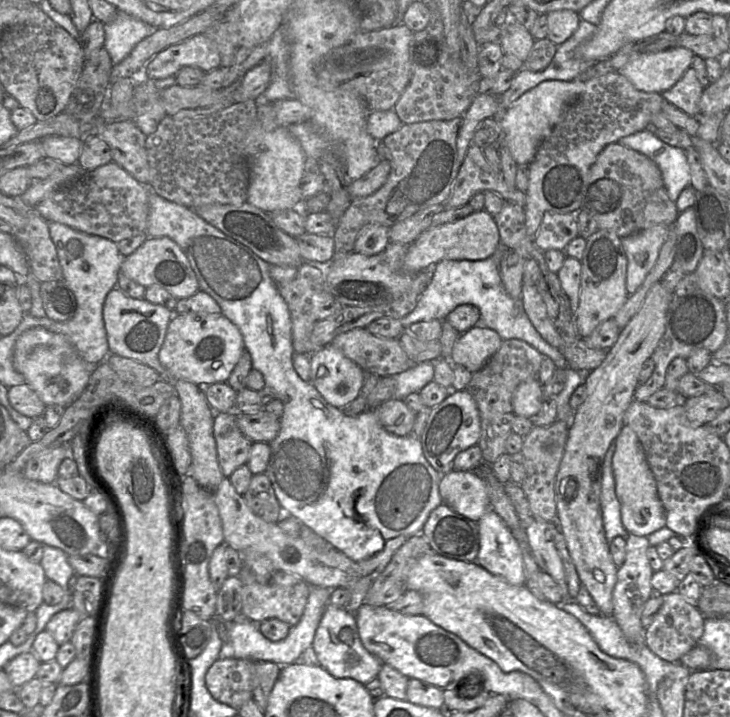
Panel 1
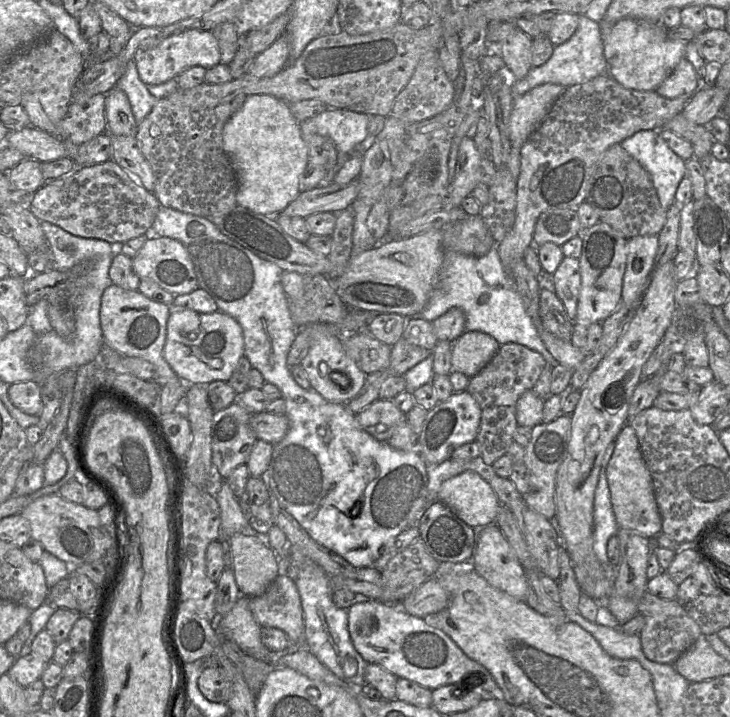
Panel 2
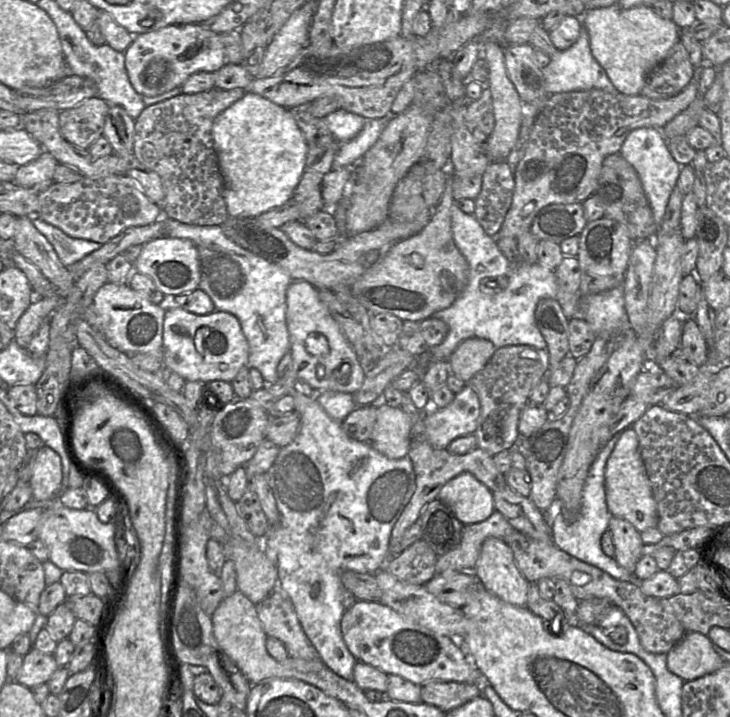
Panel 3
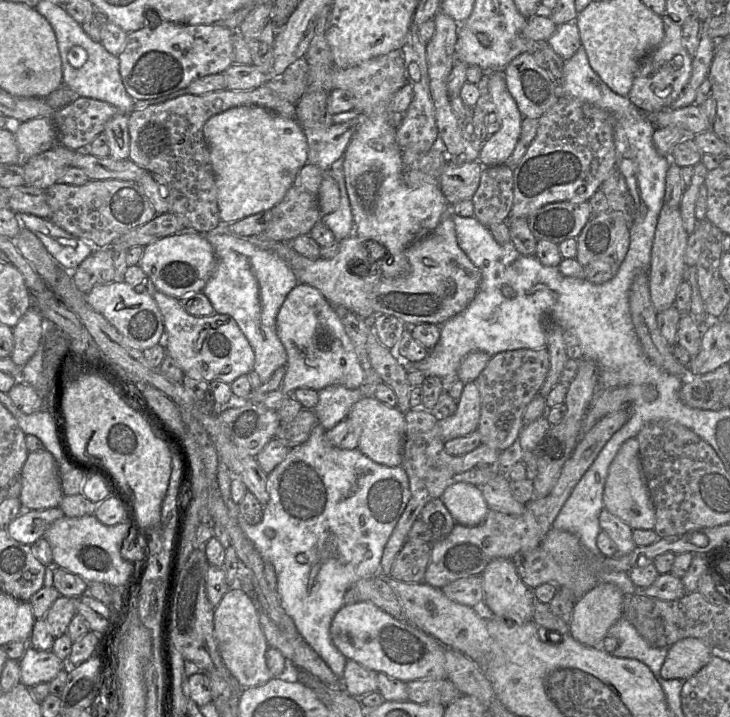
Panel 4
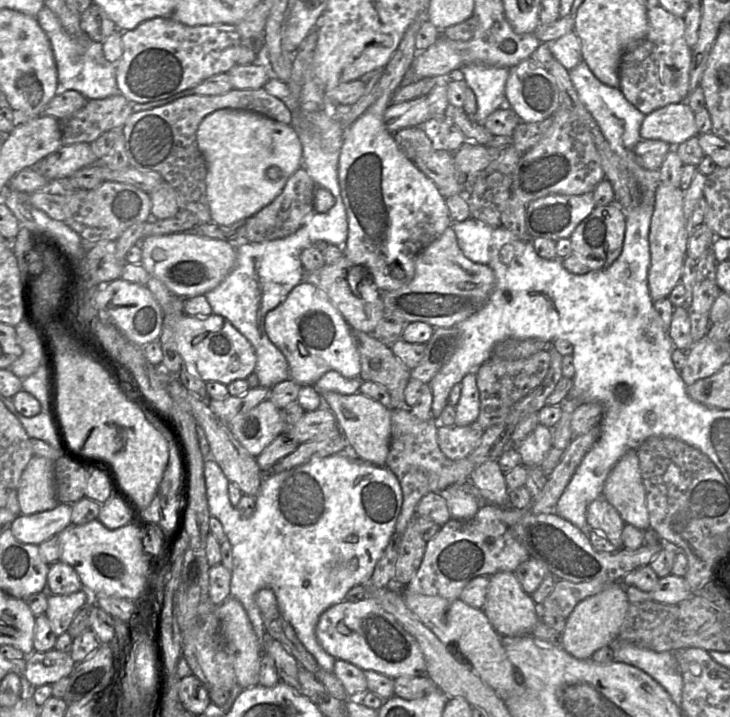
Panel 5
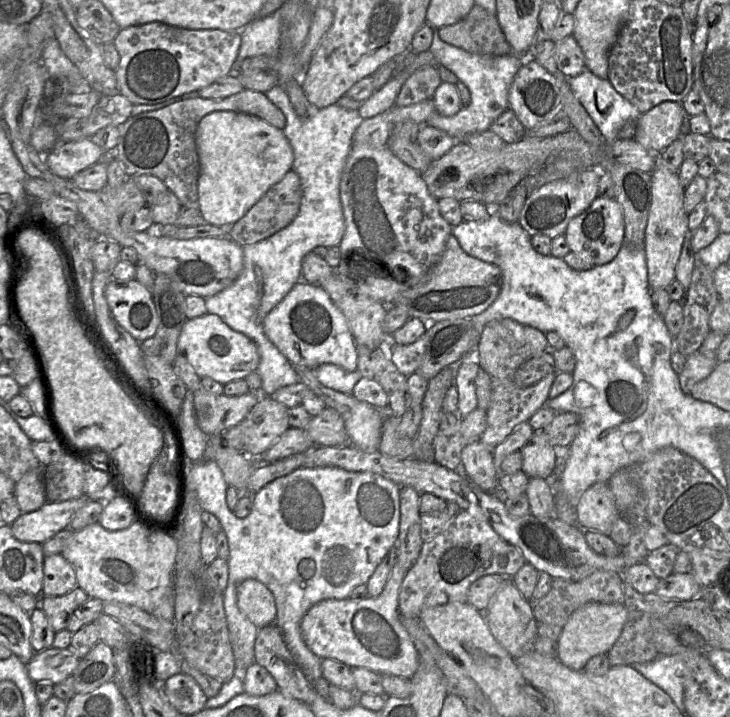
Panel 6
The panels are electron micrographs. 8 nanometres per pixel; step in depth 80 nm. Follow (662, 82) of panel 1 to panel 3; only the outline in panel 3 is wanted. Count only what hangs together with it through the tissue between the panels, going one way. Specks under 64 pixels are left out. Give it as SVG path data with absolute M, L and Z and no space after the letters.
M615 4L596 8L587 11L581 21L588 33L594 58L605 69L615 88L631 96L640 95L649 74L667 58L680 40L680 29L676 24L661 18L648 6L624 9Z

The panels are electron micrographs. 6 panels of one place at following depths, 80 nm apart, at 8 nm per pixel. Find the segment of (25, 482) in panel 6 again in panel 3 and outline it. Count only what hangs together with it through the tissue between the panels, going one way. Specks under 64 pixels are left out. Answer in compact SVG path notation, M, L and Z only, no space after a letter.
M43 445L35 451L29 485L31 500L48 500L61 495L62 461L59 454Z

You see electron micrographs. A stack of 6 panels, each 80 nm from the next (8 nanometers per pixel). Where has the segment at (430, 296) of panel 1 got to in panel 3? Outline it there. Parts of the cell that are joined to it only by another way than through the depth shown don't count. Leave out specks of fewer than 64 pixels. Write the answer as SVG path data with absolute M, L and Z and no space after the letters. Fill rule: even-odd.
M457 203L451 208L451 226L455 245L469 265L468 284L451 306L432 315L432 318L448 325L448 333L441 344L429 348L426 355L417 357L412 368L425 370L433 360L449 362L457 346L472 337L489 340L497 349L528 345L546 350L547 344L536 323L535 310L541 299L556 299L559 286L555 271L525 260L520 267L512 265L499 249L496 239L486 233L474 215L463 212ZM422 361L424 366L420 367Z

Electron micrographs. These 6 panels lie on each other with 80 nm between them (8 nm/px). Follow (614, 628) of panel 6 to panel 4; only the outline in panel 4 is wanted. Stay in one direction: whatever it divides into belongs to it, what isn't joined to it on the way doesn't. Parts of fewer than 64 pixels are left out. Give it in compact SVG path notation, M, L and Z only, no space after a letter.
M599 582L575 602L569 634L584 645L597 646L623 616L624 595L613 583Z

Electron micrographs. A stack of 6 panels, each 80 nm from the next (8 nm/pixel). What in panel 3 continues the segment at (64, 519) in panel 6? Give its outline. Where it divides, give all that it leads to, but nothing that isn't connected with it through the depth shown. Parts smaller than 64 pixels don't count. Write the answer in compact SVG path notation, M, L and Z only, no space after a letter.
M43 509L24 510L9 518L3 524L3 540L26 547L38 538L38 525L44 511Z

